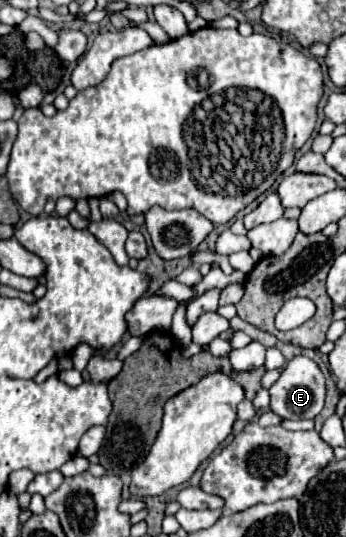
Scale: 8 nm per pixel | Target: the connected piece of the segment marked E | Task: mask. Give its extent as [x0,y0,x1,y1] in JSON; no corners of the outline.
[268,356,326,420]

